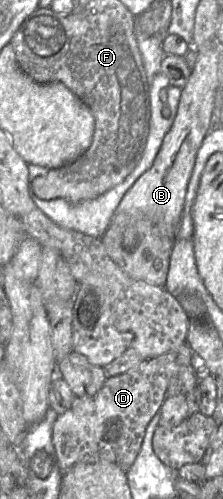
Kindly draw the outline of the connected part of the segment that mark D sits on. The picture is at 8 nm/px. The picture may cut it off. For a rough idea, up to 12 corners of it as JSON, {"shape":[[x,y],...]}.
{"shape":[[187,342],[107,377],[52,429],[63,474],[127,472],[169,380],[199,364]]}

